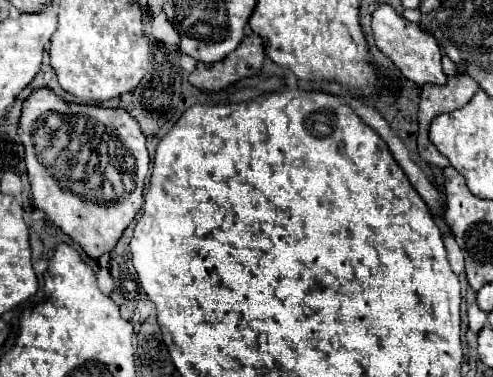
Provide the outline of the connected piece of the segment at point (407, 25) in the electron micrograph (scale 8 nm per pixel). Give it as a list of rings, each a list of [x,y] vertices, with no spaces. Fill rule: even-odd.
[[[380,3],[380,7],[372,13],[372,33],[374,33],[374,41],[376,47],[404,73],[404,77],[408,77],[410,81],[414,81],[416,85],[426,85],[426,83],[444,83],[446,75],[442,71],[442,55],[440,55],[440,47],[436,37],[432,37],[432,33],[424,31],[418,23],[408,21],[406,17],[398,15],[388,3]]]

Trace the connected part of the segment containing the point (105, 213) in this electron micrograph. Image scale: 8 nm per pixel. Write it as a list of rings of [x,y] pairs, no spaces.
[[[40,87],[34,89],[22,103],[18,137],[24,145],[24,163],[30,179],[34,207],[44,211],[46,217],[58,225],[74,243],[78,243],[92,259],[112,251],[122,231],[140,211],[144,181],[150,169],[146,139],[138,121],[126,109],[74,105],[58,97],[52,89]]]

